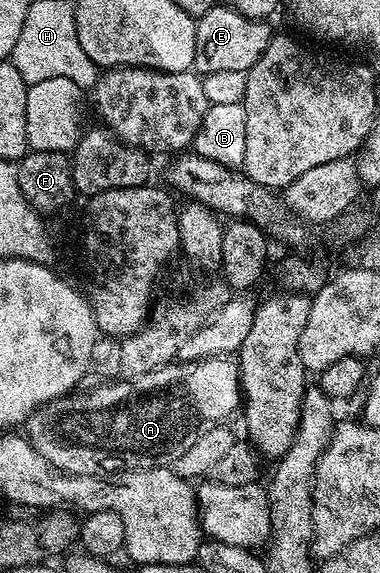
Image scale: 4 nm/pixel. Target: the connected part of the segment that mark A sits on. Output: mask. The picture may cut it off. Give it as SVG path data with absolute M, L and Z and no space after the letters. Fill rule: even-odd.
M220 355L211 357L210 359L200 359L194 363L184 361L174 361L168 363L166 367L155 369L151 373L143 373L132 377L121 377L118 383L105 383L102 387L93 387L89 391L89 395L77 395L78 393L70 393L62 397L62 399L52 399L46 403L44 407L37 408L27 420L27 438L33 450L39 453L39 457L43 458L51 464L55 469L64 471L67 475L118 475L120 471L142 471L143 469L155 469L156 467L169 467L179 457L183 457L183 453L187 453L187 449L191 449L191 445L195 445L195 441L199 441L199 437L203 437L203 433L207 433L207 429L215 429L222 426L233 414L238 414L239 408L243 403L241 394L241 369L238 360L233 357L222 358Z

